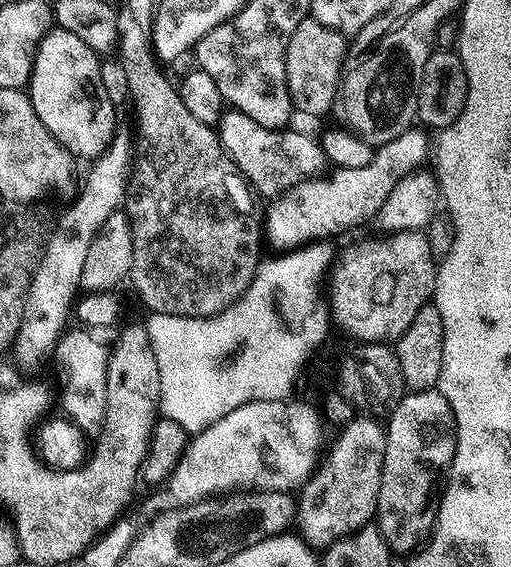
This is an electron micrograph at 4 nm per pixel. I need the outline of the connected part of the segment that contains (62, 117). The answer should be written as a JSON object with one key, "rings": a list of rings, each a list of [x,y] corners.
{"rings":[[[61,29],[50,30],[40,41],[38,54],[34,56],[34,71],[30,74],[28,94],[30,103],[36,109],[36,117],[40,117],[40,121],[44,121],[44,129],[48,129],[48,133],[52,133],[52,137],[56,137],[56,141],[60,141],[60,145],[64,145],[79,160],[94,161],[105,153],[116,132],[116,105],[108,93],[104,93],[104,85],[100,81],[101,68],[99,56],[94,54],[91,47],[84,45],[76,33]]]}

